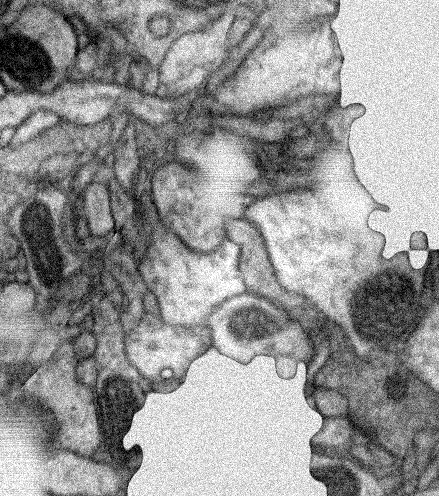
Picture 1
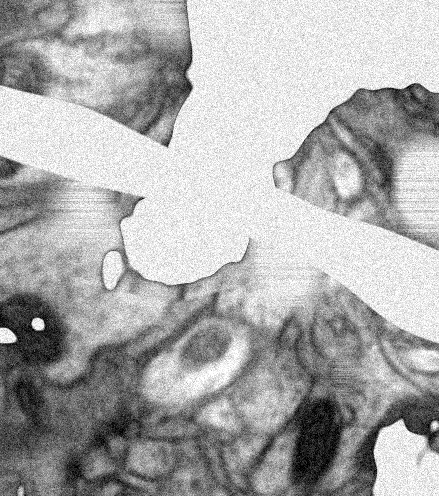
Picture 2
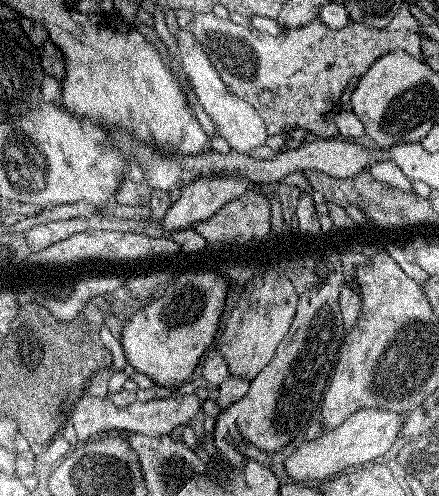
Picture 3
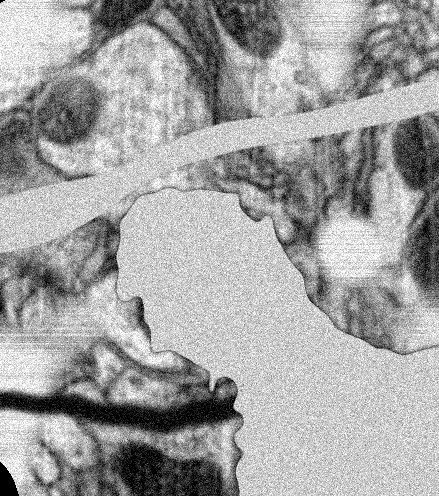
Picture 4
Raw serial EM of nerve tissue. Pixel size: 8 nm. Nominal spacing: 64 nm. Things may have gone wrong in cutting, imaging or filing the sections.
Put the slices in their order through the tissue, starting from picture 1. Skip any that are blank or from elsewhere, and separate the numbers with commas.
1, 3, 2, 4

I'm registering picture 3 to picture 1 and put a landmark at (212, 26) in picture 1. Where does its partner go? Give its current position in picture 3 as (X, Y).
(219, 85)

